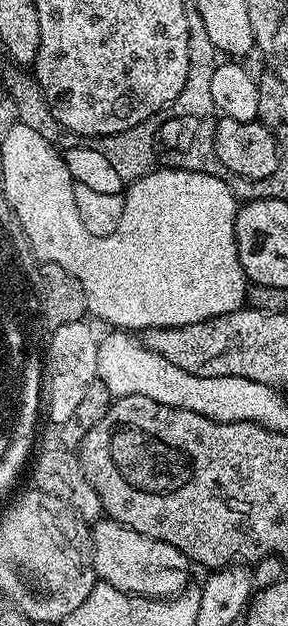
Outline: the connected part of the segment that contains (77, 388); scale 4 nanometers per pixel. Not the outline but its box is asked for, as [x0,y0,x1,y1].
[41,327,99,427]

